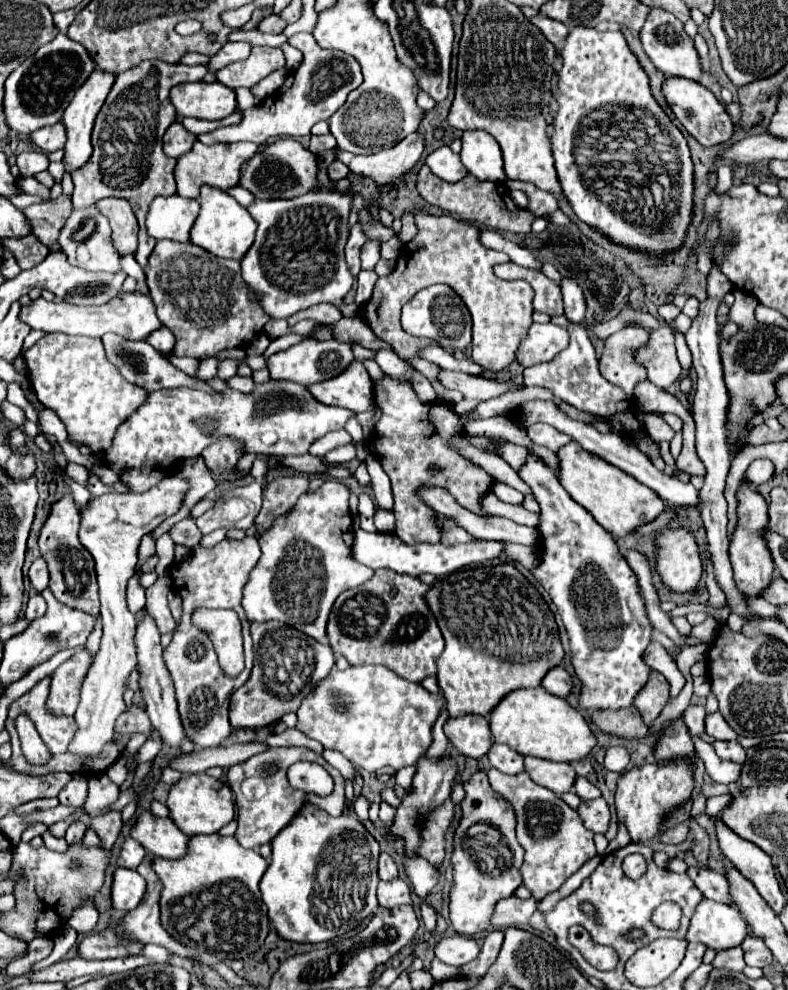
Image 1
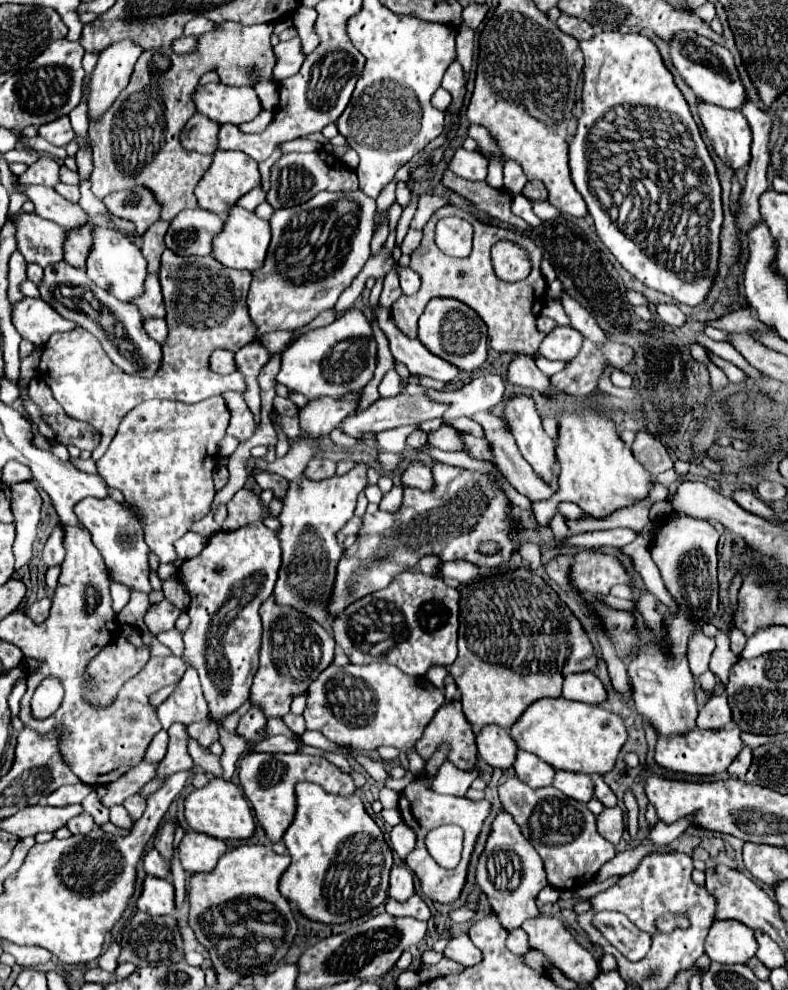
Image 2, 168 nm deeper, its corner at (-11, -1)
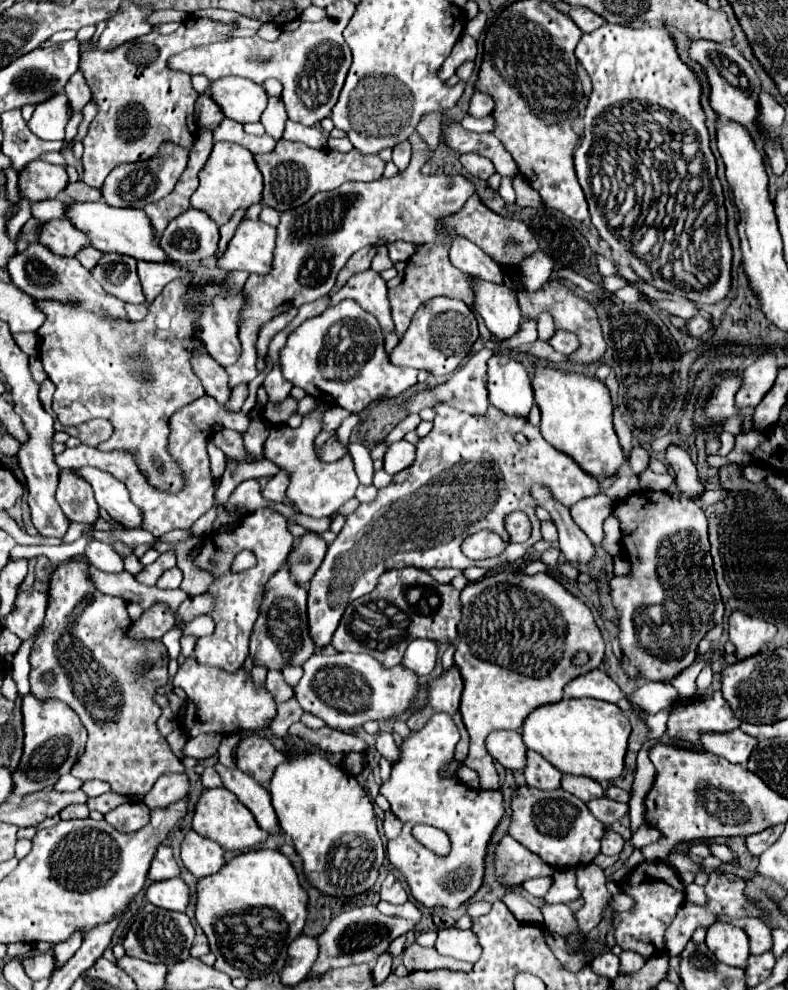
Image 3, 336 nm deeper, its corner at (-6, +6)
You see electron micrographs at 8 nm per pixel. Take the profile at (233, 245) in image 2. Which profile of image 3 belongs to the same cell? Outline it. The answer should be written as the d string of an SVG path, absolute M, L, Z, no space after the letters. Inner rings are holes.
M244 220L236 228L236 234L228 244L226 254L218 260L218 266L224 270L266 274L272 270L274 248L276 228L264 224L262 220Z

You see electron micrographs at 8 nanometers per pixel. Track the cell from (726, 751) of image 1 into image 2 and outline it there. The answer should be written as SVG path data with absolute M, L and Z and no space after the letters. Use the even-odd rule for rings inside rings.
M725 727L725 731L689 731L689 735L671 735L669 739L657 739L655 761L661 769L669 773L683 773L693 777L711 777L727 771L729 763L741 753L745 747L739 737L739 727Z

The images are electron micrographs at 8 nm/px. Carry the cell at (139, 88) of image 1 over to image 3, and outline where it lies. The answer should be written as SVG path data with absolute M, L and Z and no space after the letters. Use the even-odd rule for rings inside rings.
M188 18L172 34L150 32L136 40L128 40L112 50L100 50L88 42L80 42L80 70L98 102L98 114L84 136L84 174L82 180L92 188L102 188L104 178L112 168L124 162L148 160L154 156L164 140L172 140L184 148L192 148L196 122L194 102L198 92L184 72L168 72L168 58L194 46L228 40L234 24L222 24L208 18Z

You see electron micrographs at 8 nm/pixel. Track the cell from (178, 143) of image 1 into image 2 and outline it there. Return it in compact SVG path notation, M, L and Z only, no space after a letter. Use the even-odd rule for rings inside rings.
M193 115L181 131L181 145L187 151L197 151L211 155L217 149L219 125L207 119L205 115Z

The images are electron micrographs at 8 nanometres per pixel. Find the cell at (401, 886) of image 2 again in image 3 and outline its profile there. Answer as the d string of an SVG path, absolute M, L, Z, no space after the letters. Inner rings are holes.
M392 874L386 876L386 880L382 882L382 890L380 890L382 900L390 902L390 904L404 904L408 900L408 894L404 890L404 886L400 884L398 878L394 878Z

